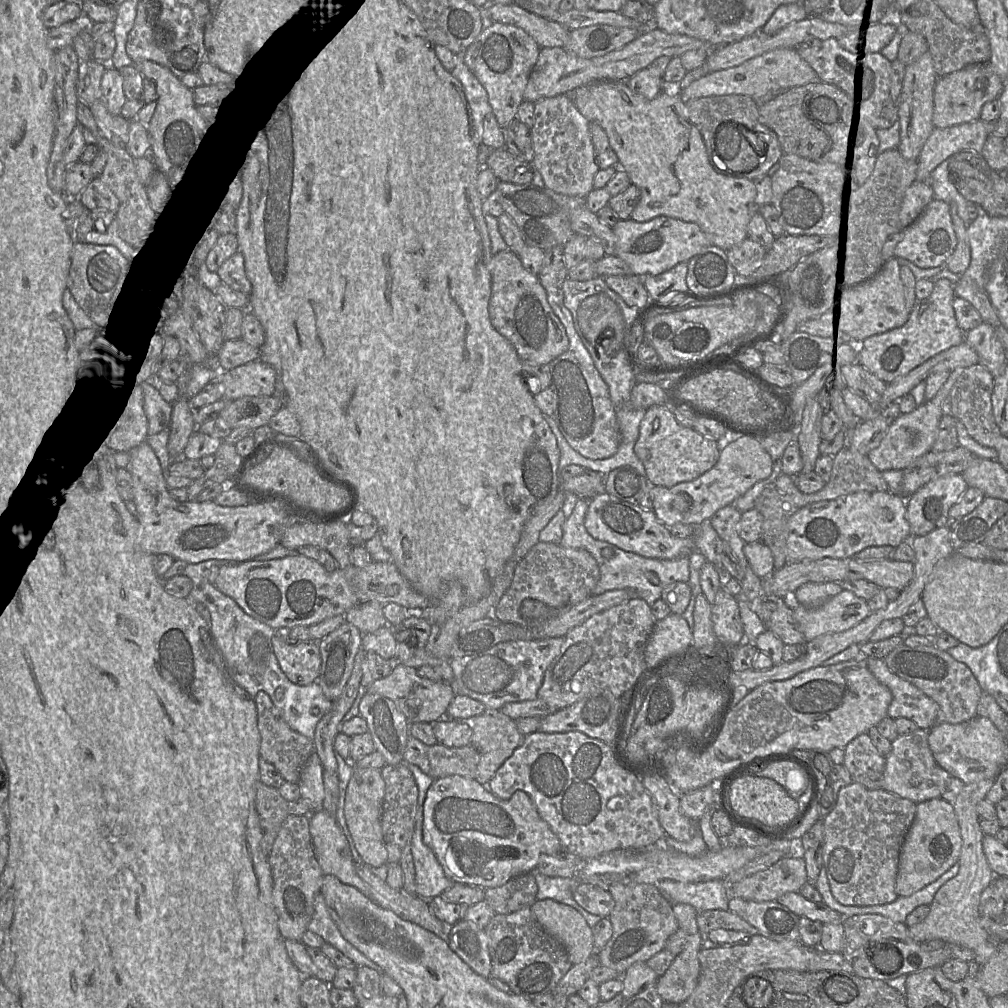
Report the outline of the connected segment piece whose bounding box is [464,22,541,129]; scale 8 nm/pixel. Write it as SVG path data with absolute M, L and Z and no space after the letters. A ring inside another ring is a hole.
M493 23L464 52L465 64L487 92L492 114L502 129L516 118L529 76L538 60L540 47L524 30L513 25Z

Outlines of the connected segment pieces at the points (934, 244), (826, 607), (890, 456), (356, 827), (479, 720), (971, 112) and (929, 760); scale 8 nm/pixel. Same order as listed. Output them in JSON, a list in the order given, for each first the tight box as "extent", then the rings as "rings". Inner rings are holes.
[{"extent":[895,199,957,268],"rings":[[[933,199],[921,216],[903,230],[904,238],[895,249],[895,257],[906,259],[920,268],[944,266],[957,246],[957,236],[952,223],[950,205]]]},{"extent":[794,589,872,642],"rings":[[[843,589],[823,605],[808,609],[794,601],[794,620],[806,642],[827,633],[842,632],[864,620],[872,611],[868,601]]]},{"extent":[868,371,957,472],"rings":[[[956,371],[950,373],[947,381],[931,400],[918,405],[912,412],[900,414],[891,422],[879,446],[868,454],[870,461],[878,470],[881,472],[890,469],[903,471],[915,459],[931,451],[942,417],[942,404],[956,382],[957,373]]]},{"extent":[344,765,388,867],"rings":[[[353,765],[353,773],[346,789],[344,813],[354,845],[364,863],[371,867],[379,867],[388,861],[382,828],[381,815],[385,795],[385,782],[380,769],[359,768]]]},{"extent":[471,711,524,783],"rings":[[[486,711],[472,719],[471,743],[479,753],[475,779],[480,783],[490,781],[498,768],[509,758],[514,750],[520,746],[524,735],[518,730],[516,722],[499,711]]]},{"extent":[933,63,1004,128],"rings":[[[989,63],[969,65],[939,77],[934,86],[933,125],[935,128],[947,128],[980,119],[983,106],[998,99],[1003,89],[1004,81]]]},{"extent":[882,729,950,804],"rings":[[[916,729],[910,734],[898,735],[892,741],[891,752],[886,756],[882,788],[918,804],[940,798],[950,774],[935,761],[928,744],[929,730]]]}]

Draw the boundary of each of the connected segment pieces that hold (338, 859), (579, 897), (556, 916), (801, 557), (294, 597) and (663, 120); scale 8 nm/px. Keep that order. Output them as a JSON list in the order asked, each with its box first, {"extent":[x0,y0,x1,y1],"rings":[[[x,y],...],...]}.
[{"extent":[309,809,370,898],"rings":[[[321,809],[309,815],[309,825],[314,853],[323,873],[354,886],[370,898],[370,888],[356,872],[348,841],[336,817]]]},{"extent":[573,882,614,917],"rings":[[[580,882],[573,891],[574,900],[588,912],[608,917],[614,907],[614,900],[607,887],[589,882]]]},{"extent":[530,899,596,964],"rings":[[[552,899],[536,900],[530,908],[546,933],[565,948],[572,964],[596,953],[593,928],[576,909]]]},{"extent":[786,491,912,563],"rings":[[[860,491],[800,508],[787,521],[786,563],[829,557],[852,558],[868,547],[884,545],[897,547],[903,541],[912,540],[910,526],[906,519],[906,500],[907,497],[889,491]]]},{"extent":[212,554,431,630],"rings":[[[300,554],[221,566],[212,585],[232,598],[247,615],[274,630],[280,627],[309,627],[332,616],[344,616],[350,608],[368,601],[377,601],[382,605],[393,602],[409,611],[422,610],[431,603],[411,587],[393,562],[372,561],[365,567],[350,565],[329,572],[317,561]]]},{"extent":[565,81,758,251],"rings":[[[597,81],[587,85],[580,86],[571,92],[565,93],[573,101],[579,112],[590,122],[600,125],[609,139],[610,146],[618,157],[618,165],[629,176],[632,184],[640,189],[640,200],[631,213],[630,219],[636,222],[646,222],[658,216],[667,216],[680,219],[685,222],[693,222],[699,225],[701,230],[711,243],[711,246],[720,247],[727,251],[731,247],[741,243],[748,238],[748,225],[752,215],[758,211],[756,205],[756,187],[752,180],[746,178],[737,178],[718,173],[708,158],[707,150],[703,137],[697,127],[690,121],[688,110],[680,95],[668,95],[666,92],[659,93],[653,99],[647,99],[634,93],[628,86],[627,81]]]}]

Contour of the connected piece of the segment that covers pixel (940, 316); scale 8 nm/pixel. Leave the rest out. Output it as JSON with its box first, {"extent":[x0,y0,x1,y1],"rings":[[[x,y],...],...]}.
{"extent":[860,278,965,383],"rings":[[[947,278],[936,280],[932,293],[926,299],[917,301],[910,312],[907,322],[903,326],[863,340],[863,348],[860,352],[860,364],[886,383],[890,383],[899,377],[907,375],[910,371],[940,352],[961,344],[965,341],[965,332],[957,324],[953,308],[955,297],[955,283]]]}

